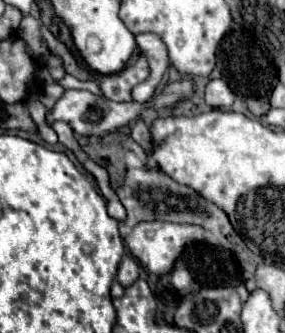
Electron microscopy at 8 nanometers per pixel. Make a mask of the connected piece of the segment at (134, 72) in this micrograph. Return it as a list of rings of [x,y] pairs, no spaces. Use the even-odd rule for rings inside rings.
[[[139,53],[137,61],[113,75],[95,75],[95,81],[101,87],[103,97],[111,101],[131,101],[131,89],[137,83],[143,83],[149,77],[149,63],[143,53]]]

